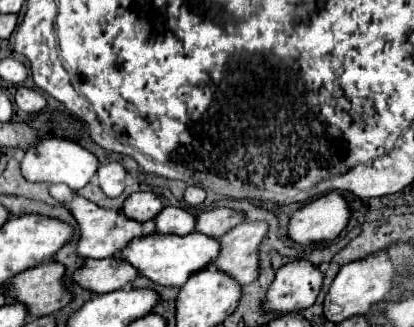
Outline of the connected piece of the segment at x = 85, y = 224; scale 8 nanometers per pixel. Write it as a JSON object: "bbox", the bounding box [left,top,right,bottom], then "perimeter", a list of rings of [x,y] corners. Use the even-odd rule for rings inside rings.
{"bbox":[49,184,155,258],"perimeter":[[[51,184],[49,186],[49,192],[51,196],[61,202],[77,220],[79,224],[79,242],[77,242],[77,250],[75,254],[79,258],[109,258],[109,256],[115,256],[119,254],[133,238],[141,236],[141,234],[153,234],[155,232],[155,224],[153,222],[135,222],[135,220],[127,220],[125,216],[121,216],[119,212],[113,212],[113,210],[105,210],[101,206],[95,206],[93,202],[85,200],[83,196],[79,196],[77,192],[73,192],[71,188],[67,188],[65,184]]]}

